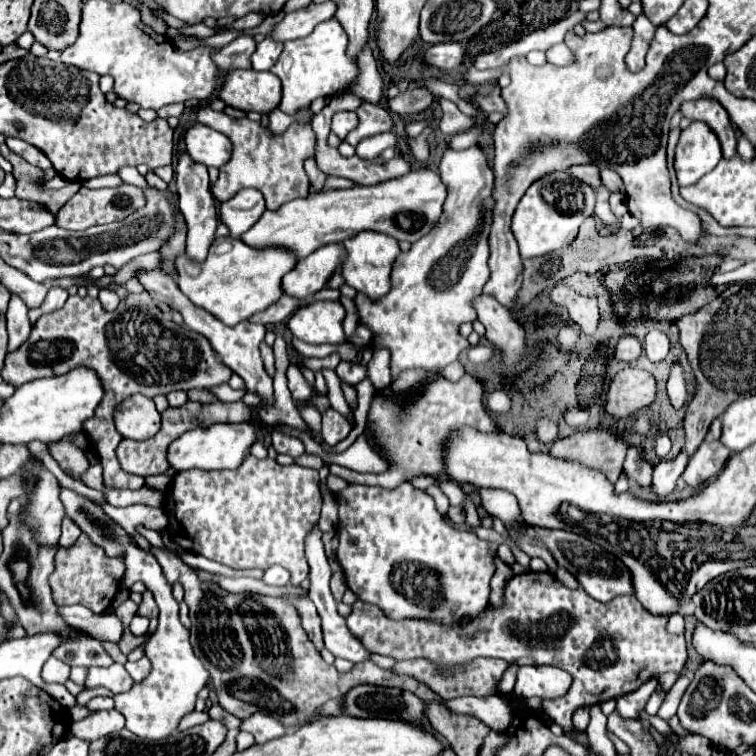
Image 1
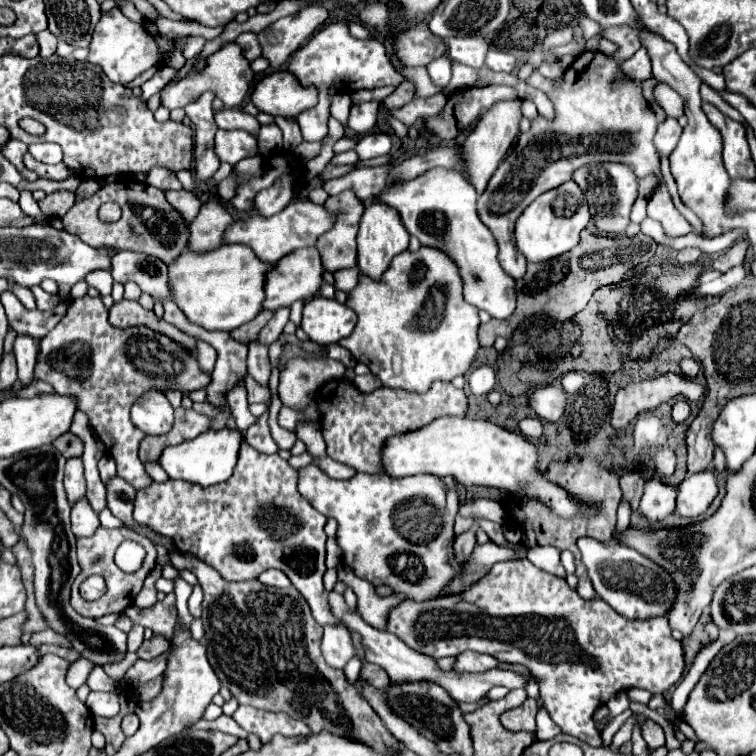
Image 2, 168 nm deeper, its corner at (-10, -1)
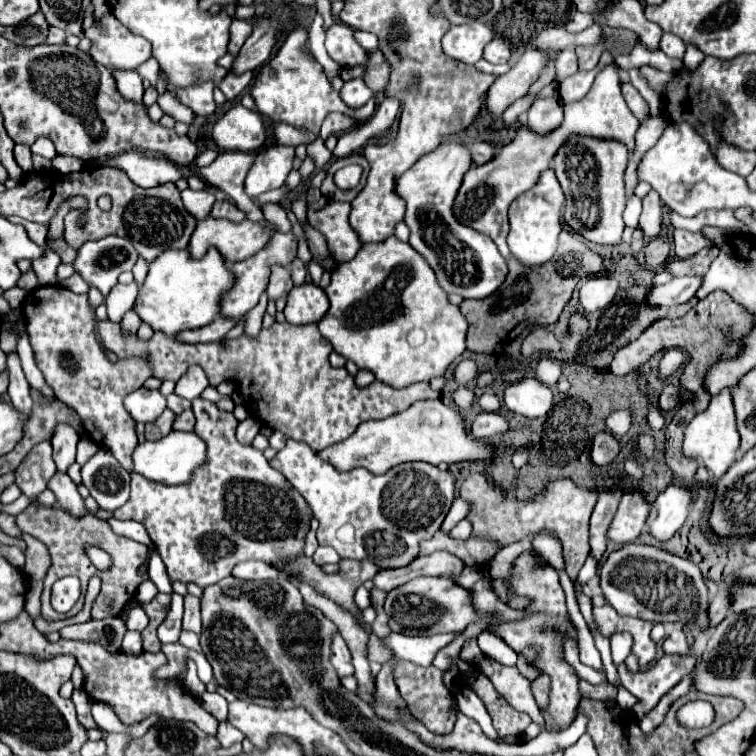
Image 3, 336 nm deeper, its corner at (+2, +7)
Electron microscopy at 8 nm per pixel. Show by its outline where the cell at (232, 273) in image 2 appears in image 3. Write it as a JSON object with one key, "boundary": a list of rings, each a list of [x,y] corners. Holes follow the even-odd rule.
{"boundary":[[[210,248],[200,260],[190,258],[188,250],[168,250],[160,254],[148,270],[144,284],[138,290],[132,310],[154,332],[176,336],[182,330],[202,328],[220,314],[220,296],[232,288],[232,274],[218,250]]]}

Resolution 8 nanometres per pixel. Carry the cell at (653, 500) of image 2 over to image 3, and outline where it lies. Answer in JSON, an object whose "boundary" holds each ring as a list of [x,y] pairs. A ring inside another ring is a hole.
{"boundary":[[[638,492],[624,494],[614,514],[614,520],[606,532],[606,538],[620,546],[628,542],[636,542],[644,528],[648,512],[650,512],[650,506],[646,504],[642,494]]]}

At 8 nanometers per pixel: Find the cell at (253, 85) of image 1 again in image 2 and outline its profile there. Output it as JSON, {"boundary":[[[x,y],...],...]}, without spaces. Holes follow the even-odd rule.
{"boundary":[[[276,70],[264,76],[250,94],[252,104],[260,112],[284,118],[296,118],[302,110],[312,108],[316,98],[318,92],[314,88],[302,88],[286,70]]]}

